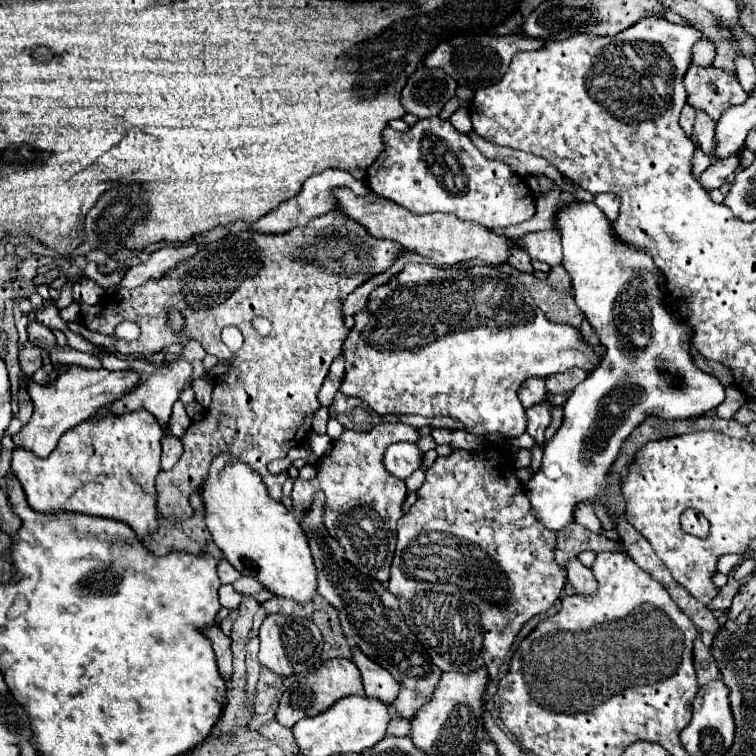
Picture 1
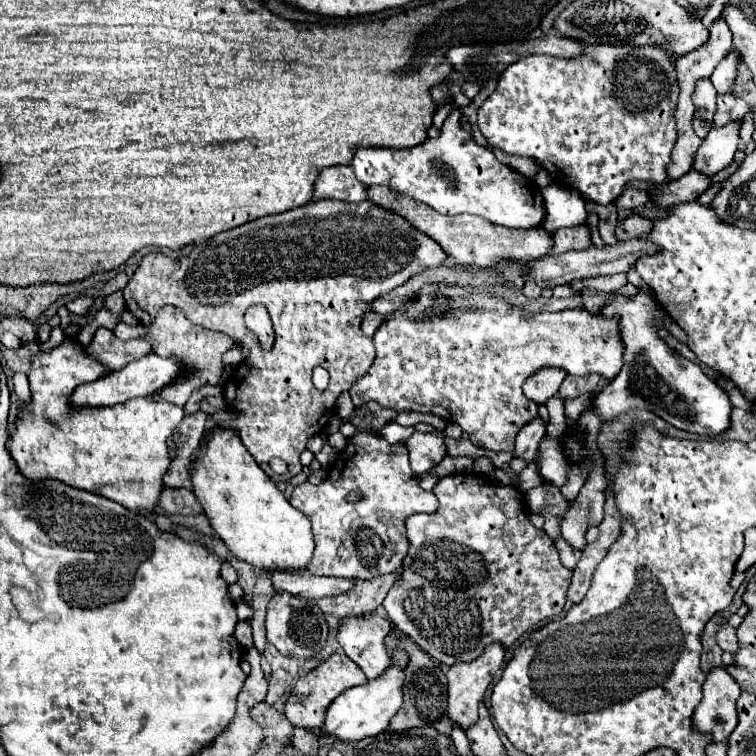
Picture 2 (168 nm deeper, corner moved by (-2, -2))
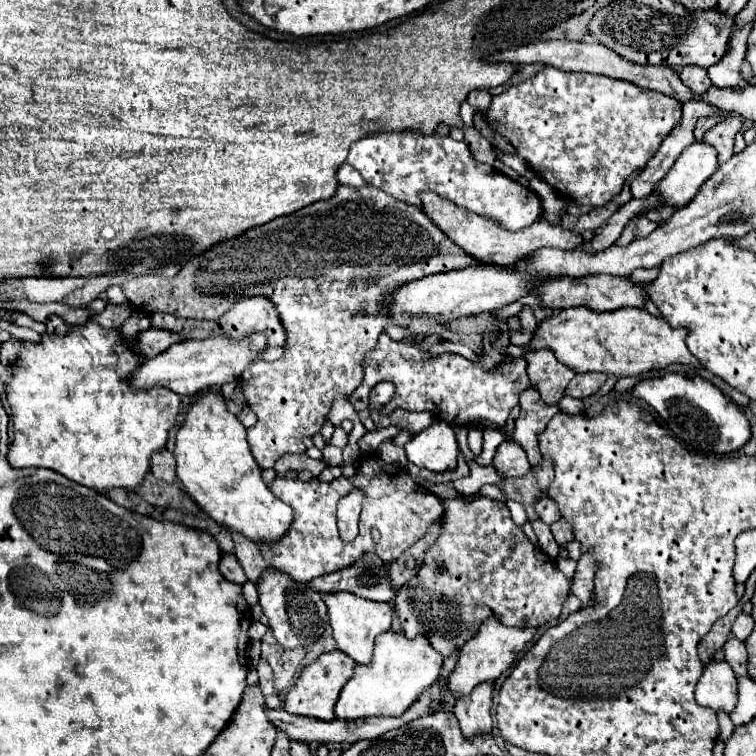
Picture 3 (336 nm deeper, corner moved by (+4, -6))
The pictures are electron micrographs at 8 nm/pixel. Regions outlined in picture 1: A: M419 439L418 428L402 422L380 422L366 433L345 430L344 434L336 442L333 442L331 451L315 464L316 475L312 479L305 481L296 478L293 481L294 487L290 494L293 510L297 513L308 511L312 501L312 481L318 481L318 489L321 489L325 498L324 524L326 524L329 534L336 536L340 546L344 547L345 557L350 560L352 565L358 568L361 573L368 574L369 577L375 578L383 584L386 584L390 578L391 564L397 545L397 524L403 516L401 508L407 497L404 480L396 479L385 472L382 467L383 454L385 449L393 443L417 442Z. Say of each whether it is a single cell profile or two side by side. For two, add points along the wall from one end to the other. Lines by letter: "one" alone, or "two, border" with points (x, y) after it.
A: one

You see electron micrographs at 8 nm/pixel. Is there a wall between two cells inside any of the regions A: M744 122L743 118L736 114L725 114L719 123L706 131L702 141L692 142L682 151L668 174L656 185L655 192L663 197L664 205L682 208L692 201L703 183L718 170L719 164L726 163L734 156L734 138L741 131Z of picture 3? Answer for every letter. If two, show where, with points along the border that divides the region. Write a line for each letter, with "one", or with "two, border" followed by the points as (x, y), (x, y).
A: two, border (702, 140), (707, 142), (716, 151), (719, 163)

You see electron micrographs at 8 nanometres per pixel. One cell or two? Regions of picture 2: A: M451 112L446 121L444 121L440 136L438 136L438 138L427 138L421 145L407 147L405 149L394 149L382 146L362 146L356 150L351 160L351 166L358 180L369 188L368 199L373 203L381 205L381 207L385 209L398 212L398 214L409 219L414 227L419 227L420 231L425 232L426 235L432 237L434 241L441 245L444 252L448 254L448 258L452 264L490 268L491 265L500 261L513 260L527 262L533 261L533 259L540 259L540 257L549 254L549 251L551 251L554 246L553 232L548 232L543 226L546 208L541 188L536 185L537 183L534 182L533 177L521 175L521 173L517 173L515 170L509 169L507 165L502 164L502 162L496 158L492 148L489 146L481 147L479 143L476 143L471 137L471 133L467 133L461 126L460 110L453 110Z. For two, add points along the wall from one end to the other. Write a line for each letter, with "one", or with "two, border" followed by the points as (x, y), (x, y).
A: two, border (368, 187), (390, 186), (445, 215), (475, 214), (511, 229), (542, 224)

